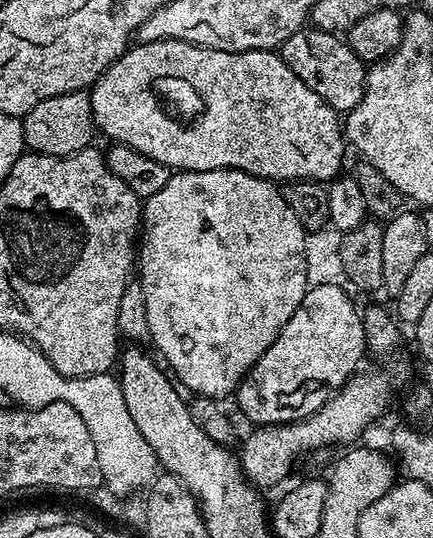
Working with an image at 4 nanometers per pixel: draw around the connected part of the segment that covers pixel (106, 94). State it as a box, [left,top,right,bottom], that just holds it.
[90,40,346,182]

